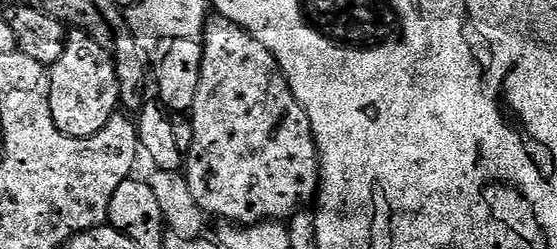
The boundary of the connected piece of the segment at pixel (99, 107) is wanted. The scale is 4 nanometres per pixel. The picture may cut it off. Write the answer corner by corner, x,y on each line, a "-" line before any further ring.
79,29
69,30
62,57
58,57
58,61
48,71
48,100
54,125
63,135
69,135
72,139
97,135
108,124
110,117
117,114
120,107
120,90
113,56
104,51
102,45
95,43
86,32

